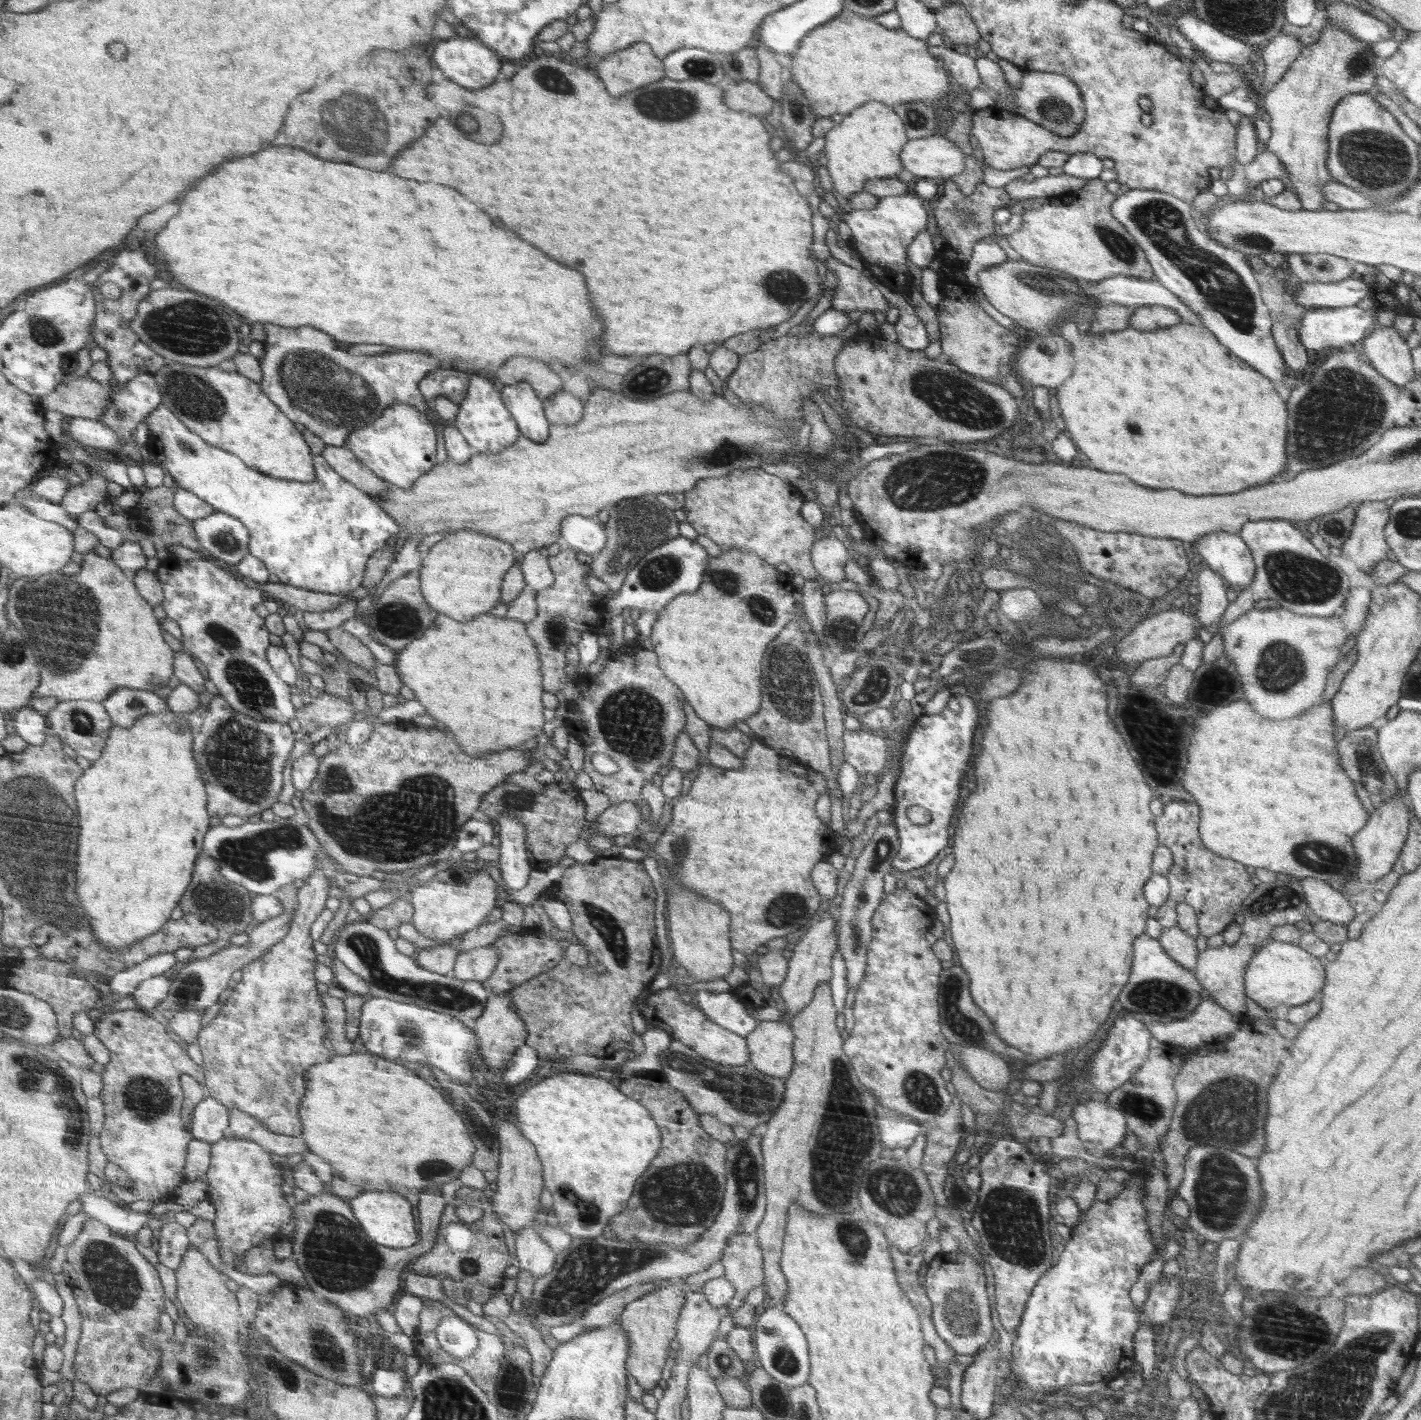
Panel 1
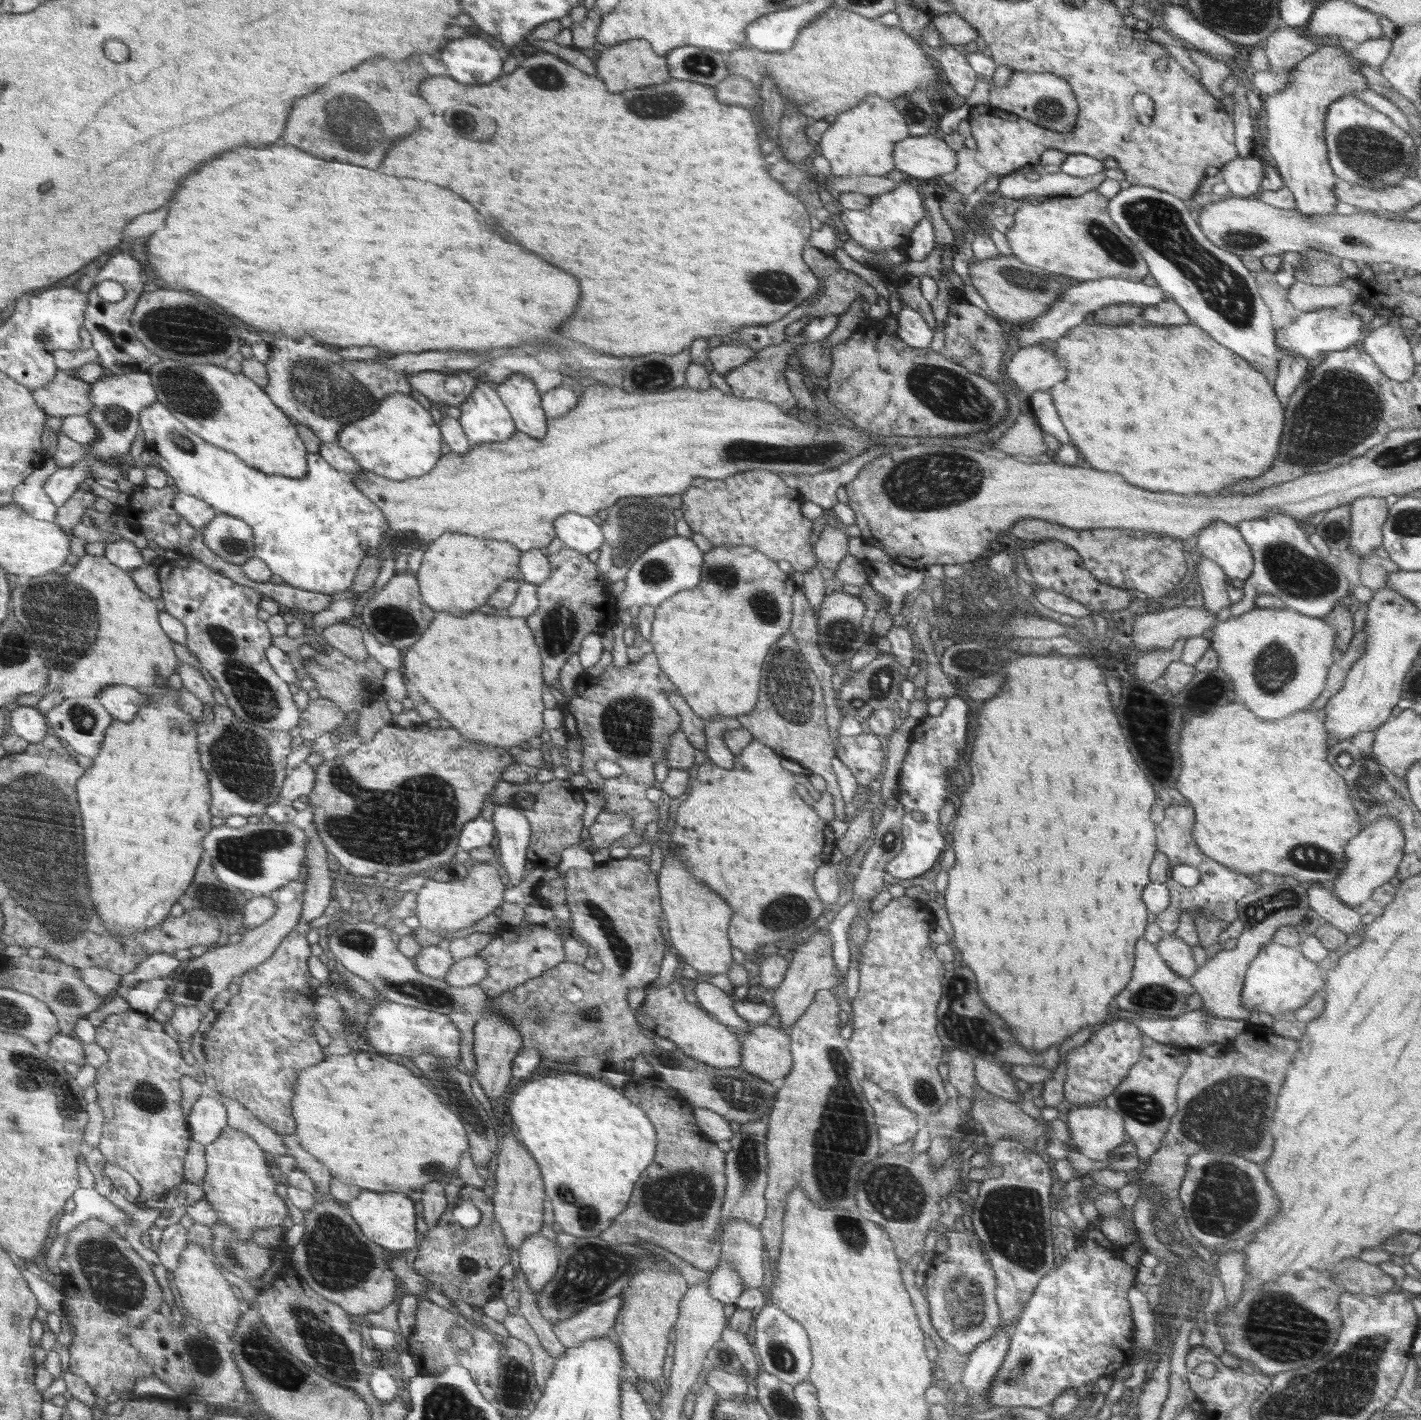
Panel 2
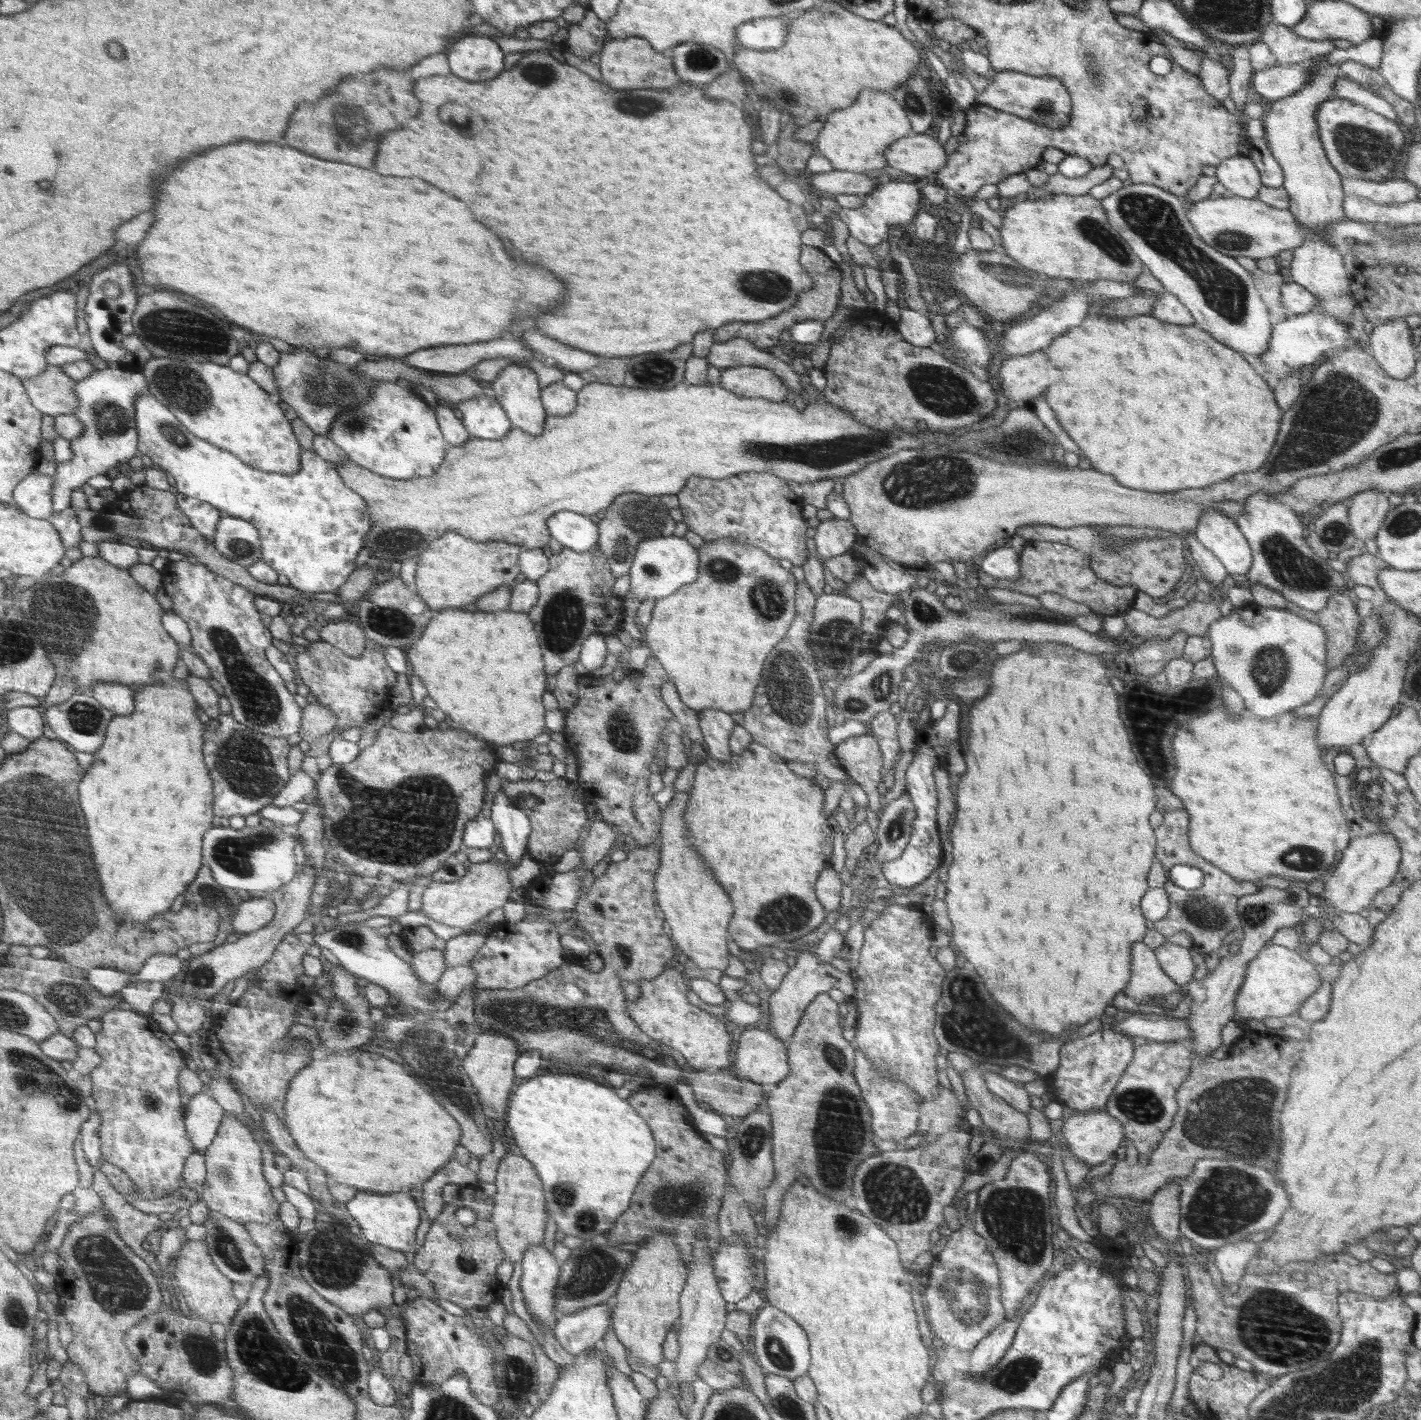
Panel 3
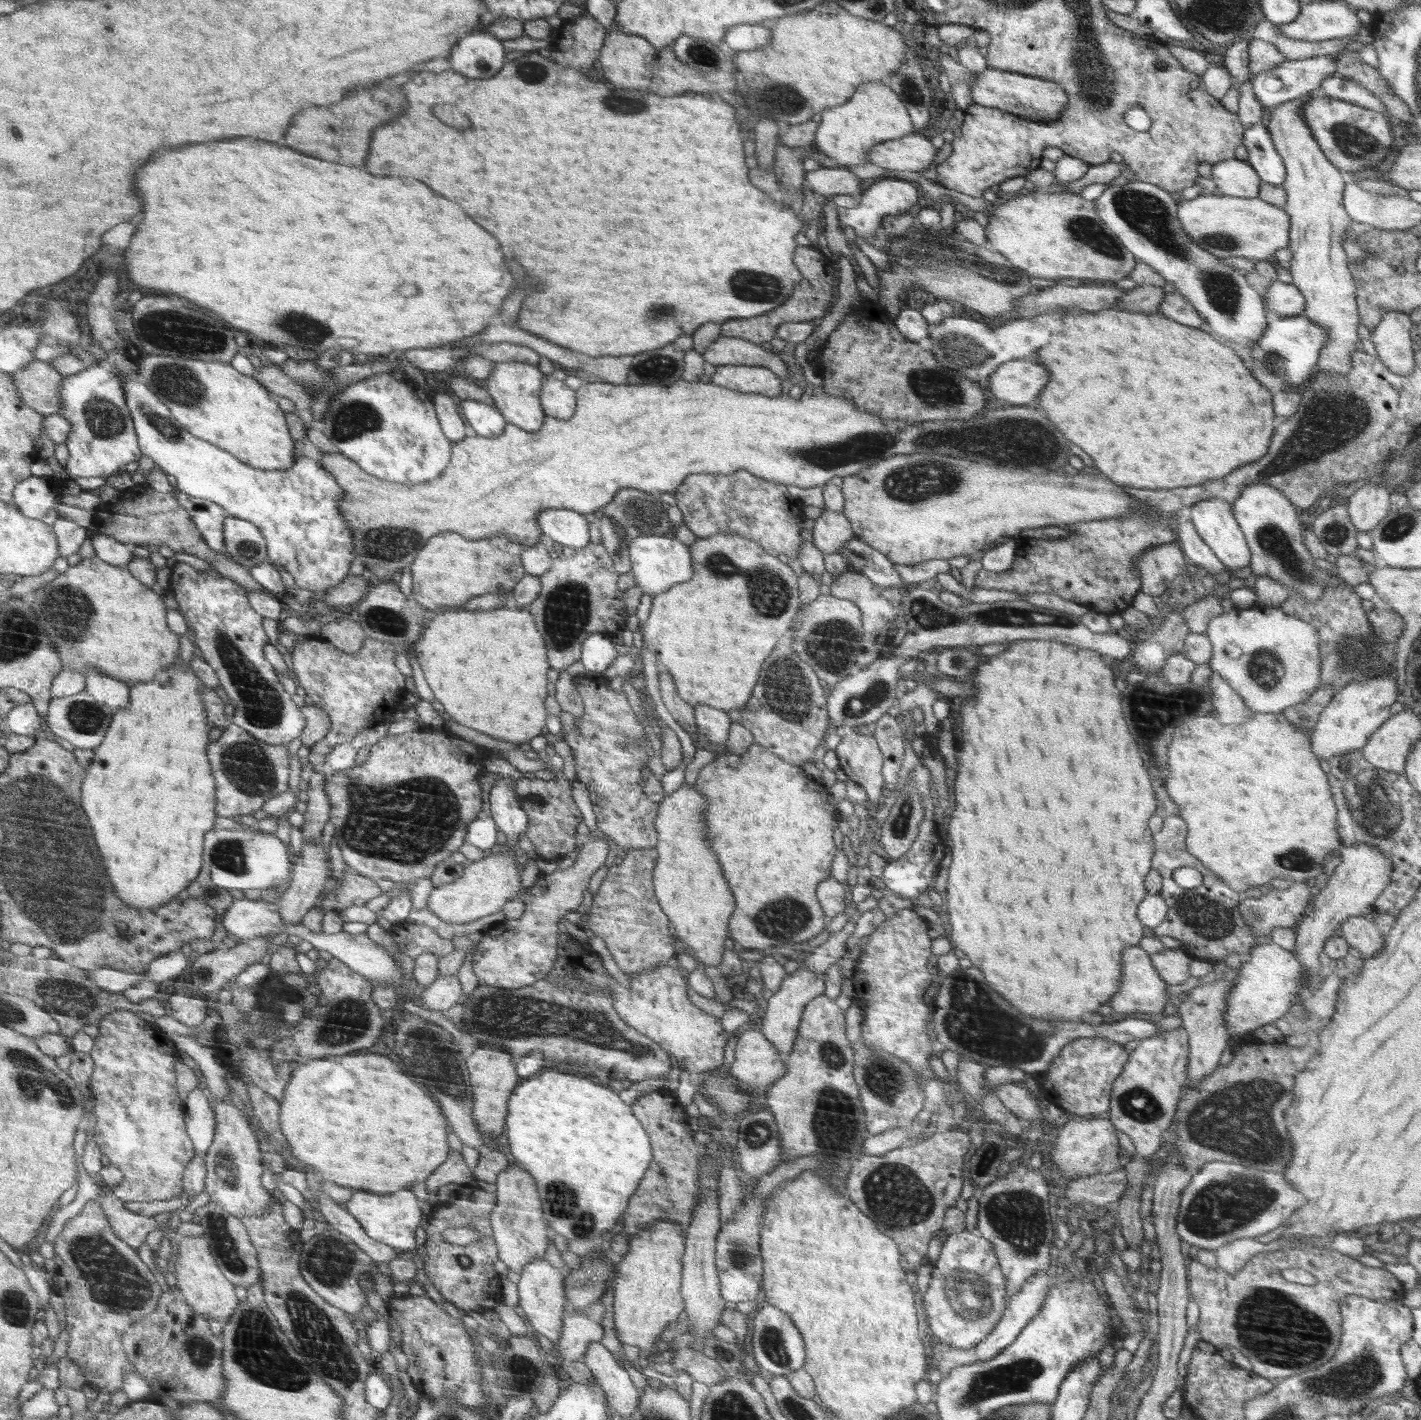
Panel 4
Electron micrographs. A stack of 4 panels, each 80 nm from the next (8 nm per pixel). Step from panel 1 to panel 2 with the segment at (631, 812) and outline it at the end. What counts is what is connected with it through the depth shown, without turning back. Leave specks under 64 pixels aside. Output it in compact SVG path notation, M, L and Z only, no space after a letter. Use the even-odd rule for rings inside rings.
M604 810L597 816L597 821L590 827L586 848L610 848L610 844L632 834L632 819L627 812Z

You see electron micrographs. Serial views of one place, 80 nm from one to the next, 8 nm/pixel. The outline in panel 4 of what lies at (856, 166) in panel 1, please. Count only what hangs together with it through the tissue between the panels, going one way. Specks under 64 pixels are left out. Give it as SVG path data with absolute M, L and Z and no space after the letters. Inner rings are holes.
M887 83L862 85L843 105L831 106L821 113L822 120L818 123L817 131L815 132L815 143L812 149L833 158L840 167L866 164L869 162L867 154L870 149L873 149L874 145L877 145L879 142L905 137L912 132L913 122L910 122L911 116L908 107L900 100L902 98Z

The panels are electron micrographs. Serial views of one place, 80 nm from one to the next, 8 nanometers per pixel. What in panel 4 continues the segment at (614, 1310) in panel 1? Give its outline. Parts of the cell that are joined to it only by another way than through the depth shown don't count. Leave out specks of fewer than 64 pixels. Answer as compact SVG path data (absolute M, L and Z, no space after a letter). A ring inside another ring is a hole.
M577 1312L575 1316L563 1318L562 1332L557 1342L559 1358L565 1362L578 1362L578 1358L585 1354L591 1342L601 1340L604 1330L600 1323L596 1323L584 1313Z

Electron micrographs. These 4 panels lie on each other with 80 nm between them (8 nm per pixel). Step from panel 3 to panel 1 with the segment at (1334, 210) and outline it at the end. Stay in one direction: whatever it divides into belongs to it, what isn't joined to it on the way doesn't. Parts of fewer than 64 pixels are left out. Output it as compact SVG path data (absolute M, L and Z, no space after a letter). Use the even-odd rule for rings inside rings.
M1323 23L1320 38L1310 45L1304 45L1299 57L1290 65L1281 80L1272 90L1262 93L1261 110L1267 111L1270 116L1269 125L1271 136L1266 144L1261 144L1273 152L1283 164L1288 180L1294 188L1294 193L1301 202L1301 208L1308 211L1320 210L1325 201L1321 188L1332 180L1326 166L1329 142L1327 141L1329 122L1335 106L1349 94L1374 91L1378 77L1381 74L1380 66L1384 59L1378 58L1369 48L1369 43L1358 40L1349 32Z

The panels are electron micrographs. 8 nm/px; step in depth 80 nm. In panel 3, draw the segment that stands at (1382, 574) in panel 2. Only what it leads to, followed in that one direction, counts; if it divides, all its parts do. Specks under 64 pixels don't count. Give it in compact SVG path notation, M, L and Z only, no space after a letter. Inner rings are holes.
M1365 552L1346 562L1344 575L1349 585L1364 585L1378 590L1378 573L1386 567L1390 566L1387 566L1378 556Z

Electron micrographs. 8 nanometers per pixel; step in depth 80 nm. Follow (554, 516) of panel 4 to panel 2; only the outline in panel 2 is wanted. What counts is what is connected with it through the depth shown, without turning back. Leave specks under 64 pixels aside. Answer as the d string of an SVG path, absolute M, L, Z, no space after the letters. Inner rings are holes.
M566 513L558 517L553 525L556 536L568 548L584 554L598 550L605 541L600 523L589 516Z

